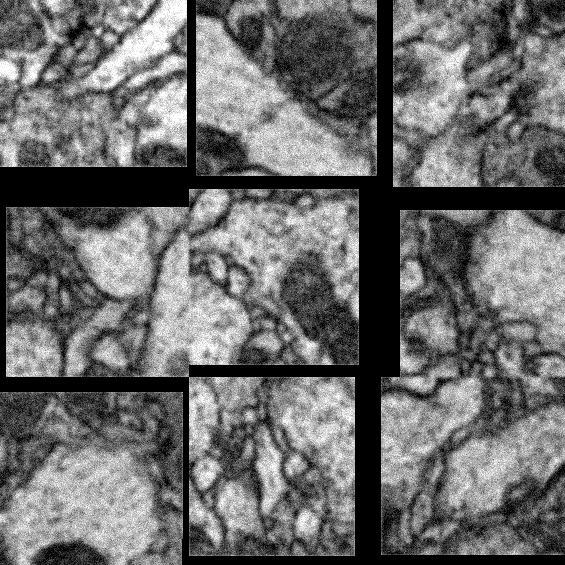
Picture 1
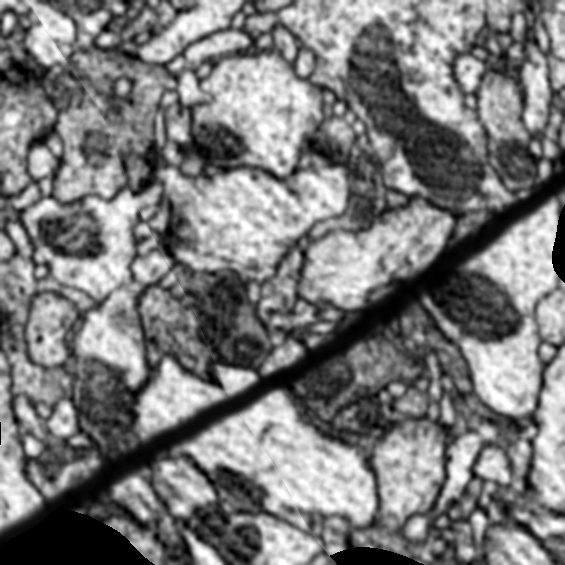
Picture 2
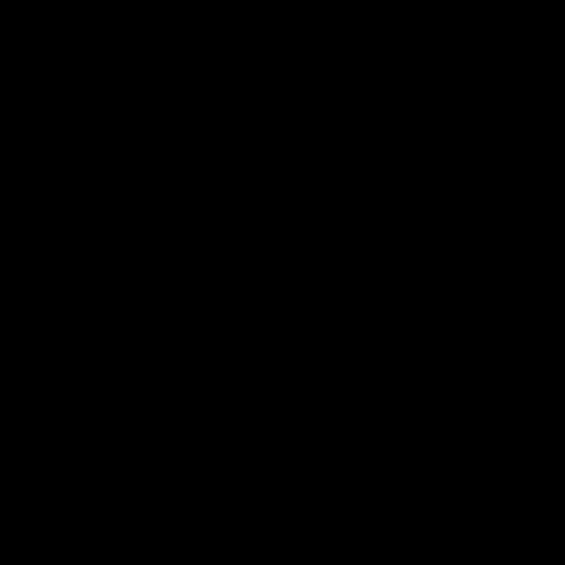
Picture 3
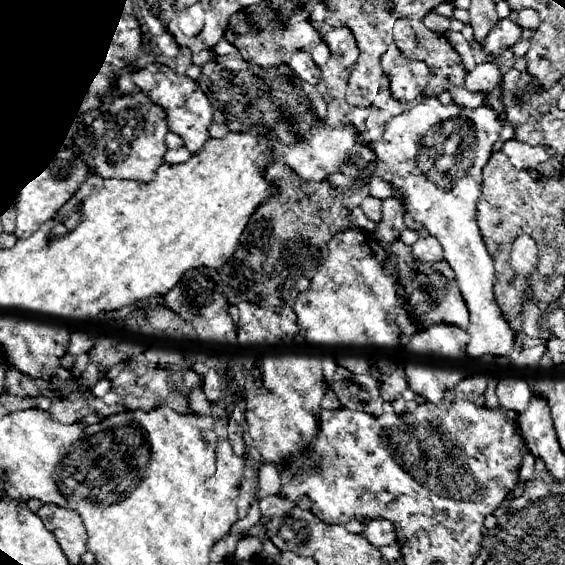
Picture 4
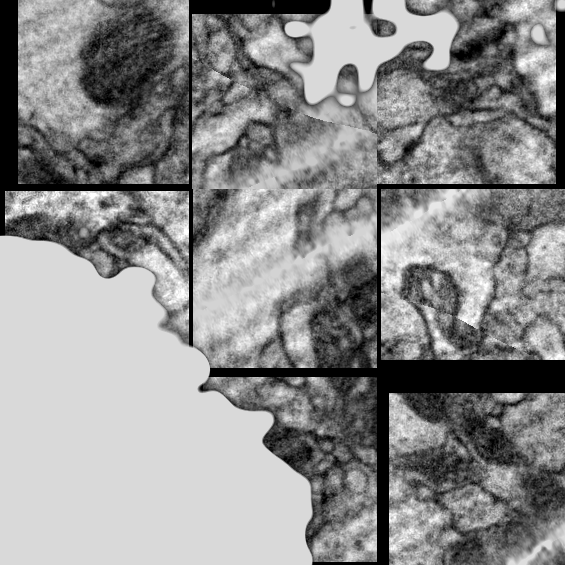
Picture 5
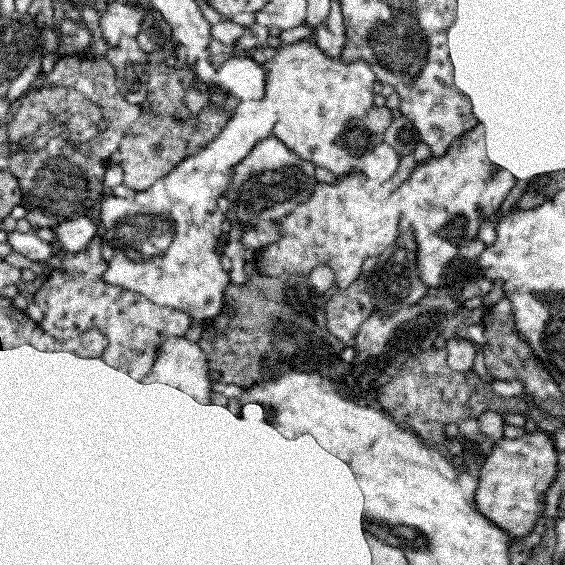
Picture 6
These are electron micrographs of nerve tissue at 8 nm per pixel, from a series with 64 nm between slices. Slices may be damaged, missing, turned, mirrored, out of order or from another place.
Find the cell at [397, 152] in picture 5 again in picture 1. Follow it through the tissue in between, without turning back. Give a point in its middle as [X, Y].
[205, 473]

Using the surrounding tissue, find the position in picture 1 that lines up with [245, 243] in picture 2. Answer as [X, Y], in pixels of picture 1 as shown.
[396, 466]

